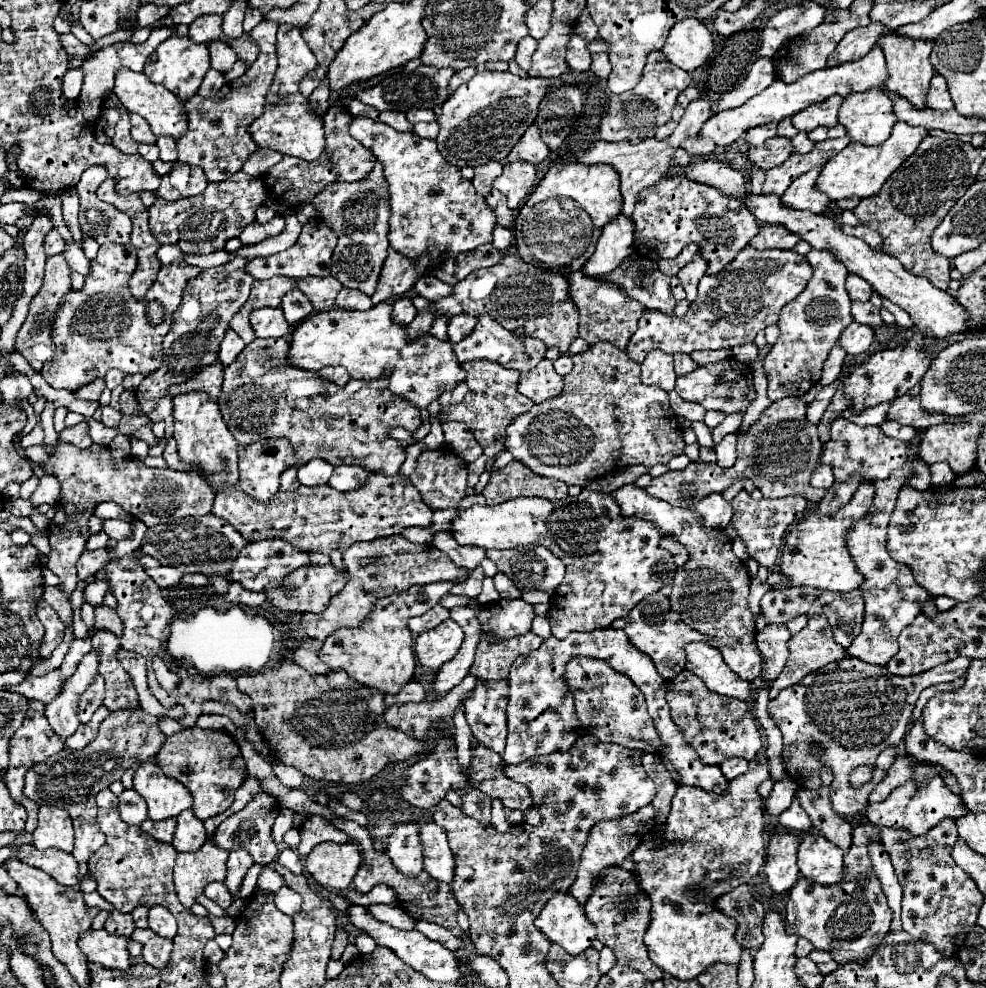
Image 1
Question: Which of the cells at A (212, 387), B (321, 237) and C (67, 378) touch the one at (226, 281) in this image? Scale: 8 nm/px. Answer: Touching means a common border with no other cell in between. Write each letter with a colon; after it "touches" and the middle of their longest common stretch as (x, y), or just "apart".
A: touches (191, 376)
B: touches (248, 273)
C: touches (170, 325)

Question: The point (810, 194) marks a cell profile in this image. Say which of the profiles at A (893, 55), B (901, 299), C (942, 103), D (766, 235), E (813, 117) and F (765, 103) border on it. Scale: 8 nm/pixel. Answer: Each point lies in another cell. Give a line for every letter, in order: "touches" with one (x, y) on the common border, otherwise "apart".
A: apart
B: touches (798, 210)
C: apart
D: apart
E: apart
F: apart

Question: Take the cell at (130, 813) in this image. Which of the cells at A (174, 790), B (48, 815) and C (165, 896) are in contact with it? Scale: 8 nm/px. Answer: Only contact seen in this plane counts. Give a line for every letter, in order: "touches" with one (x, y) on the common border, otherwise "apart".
A: touches (143, 800)
B: apart
C: touches (124, 820)

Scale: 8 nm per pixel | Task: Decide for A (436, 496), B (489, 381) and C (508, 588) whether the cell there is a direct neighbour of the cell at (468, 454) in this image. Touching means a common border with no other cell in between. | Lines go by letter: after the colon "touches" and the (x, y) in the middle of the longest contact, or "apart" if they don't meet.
A: touches (459, 456)
B: touches (469, 428)
C: apart

